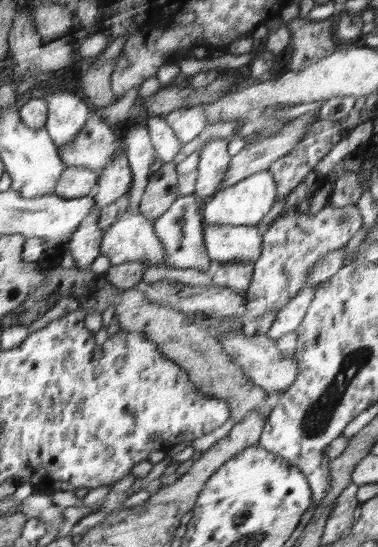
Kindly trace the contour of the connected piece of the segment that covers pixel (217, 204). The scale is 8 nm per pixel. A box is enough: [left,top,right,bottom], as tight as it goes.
[203,170,276,227]

